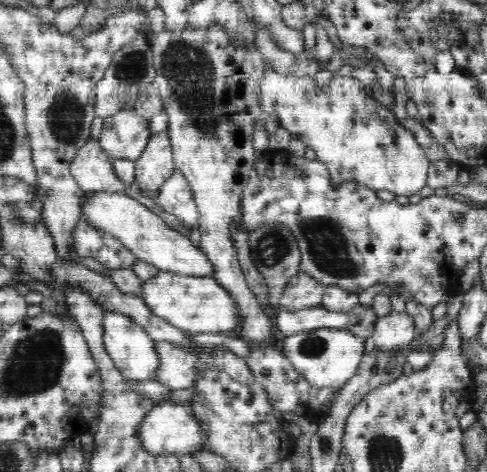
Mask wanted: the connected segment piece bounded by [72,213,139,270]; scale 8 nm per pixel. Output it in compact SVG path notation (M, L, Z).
M84 213L78 219L72 242L76 257L94 258L108 270L131 269L139 262L136 254L123 246L119 239L93 228Z

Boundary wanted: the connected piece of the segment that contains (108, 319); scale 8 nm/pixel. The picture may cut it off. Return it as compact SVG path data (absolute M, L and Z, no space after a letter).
M106 308L102 327L104 327L104 334L102 334L104 347L126 380L143 382L156 377L156 372L160 367L160 358L155 351L152 337L142 326L136 324L129 316Z

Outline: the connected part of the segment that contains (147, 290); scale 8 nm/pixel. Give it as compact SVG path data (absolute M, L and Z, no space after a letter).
M161 271L143 284L143 302L157 317L185 332L229 332L240 327L240 313L233 297L213 276L184 276Z

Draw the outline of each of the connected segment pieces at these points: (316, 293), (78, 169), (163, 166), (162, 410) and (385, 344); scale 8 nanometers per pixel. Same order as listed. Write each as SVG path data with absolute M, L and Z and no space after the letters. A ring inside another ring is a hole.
M300 271L284 288L280 310L300 311L306 308L321 307L326 288L327 286L319 280Z
M89 138L76 153L70 166L71 175L82 191L128 193L112 168L112 158L104 152L99 141Z
M168 129L154 133L140 158L134 161L134 180L151 200L155 200L160 185L175 172L173 162Z
M161 401L149 410L138 428L140 446L152 454L188 454L204 449L206 431L202 429L196 413L188 404L177 404L170 401Z
M391 311L376 321L370 340L378 351L387 351L396 347L406 347L415 336L416 327L410 313Z

